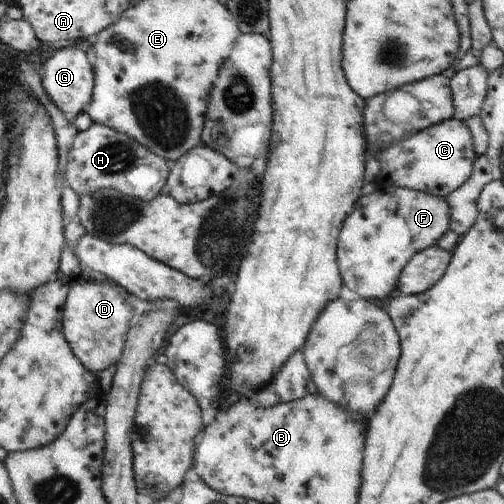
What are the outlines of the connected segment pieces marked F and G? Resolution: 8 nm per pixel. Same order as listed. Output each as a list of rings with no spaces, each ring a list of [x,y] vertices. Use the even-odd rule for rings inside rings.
[[[385,180],[378,181],[376,190],[372,194],[358,198],[352,214],[346,218],[346,222],[342,226],[344,240],[342,240],[342,232],[340,232],[338,268],[343,285],[356,292],[361,299],[375,301],[379,304],[390,293],[396,292],[397,294],[396,282],[406,263],[417,252],[432,244],[437,244],[438,238],[448,232],[448,222],[450,222],[450,206],[444,197],[436,198],[425,192],[393,186]]]
[[[69,44],[56,47],[54,54],[37,67],[41,74],[42,86],[50,100],[58,110],[65,113],[73,113],[75,116],[84,112],[84,106],[90,102],[94,88],[94,71],[86,57],[85,45]]]

